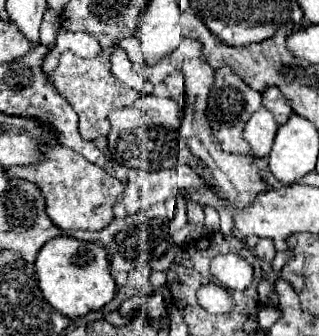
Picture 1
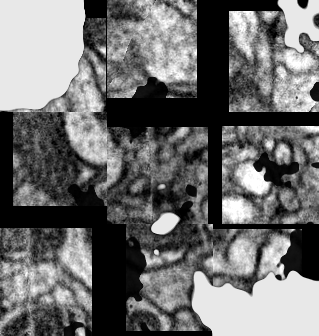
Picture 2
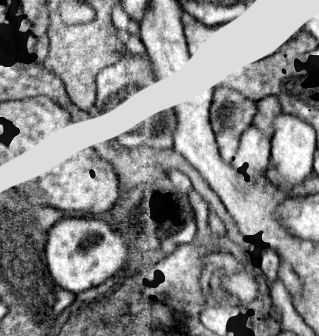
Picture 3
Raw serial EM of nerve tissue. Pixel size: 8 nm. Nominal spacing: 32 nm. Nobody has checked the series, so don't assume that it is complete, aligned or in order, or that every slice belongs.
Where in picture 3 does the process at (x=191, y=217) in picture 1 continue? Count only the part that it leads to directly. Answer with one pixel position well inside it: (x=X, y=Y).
(x=200, y=206)

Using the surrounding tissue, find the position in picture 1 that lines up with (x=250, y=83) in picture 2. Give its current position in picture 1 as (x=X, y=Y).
(x=35, y=67)

